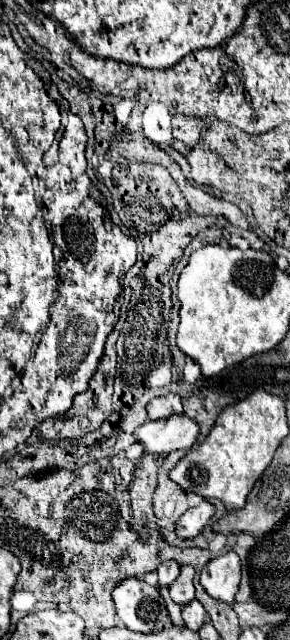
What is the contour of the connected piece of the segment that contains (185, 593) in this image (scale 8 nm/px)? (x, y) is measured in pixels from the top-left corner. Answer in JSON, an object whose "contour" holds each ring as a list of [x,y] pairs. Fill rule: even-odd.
{"contour":[[[182,566],[180,576],[170,586],[170,598],[176,604],[182,604],[184,606],[184,604],[188,604],[188,602],[194,600],[194,584],[192,584],[192,578],[194,578],[194,568],[192,566]]]}

